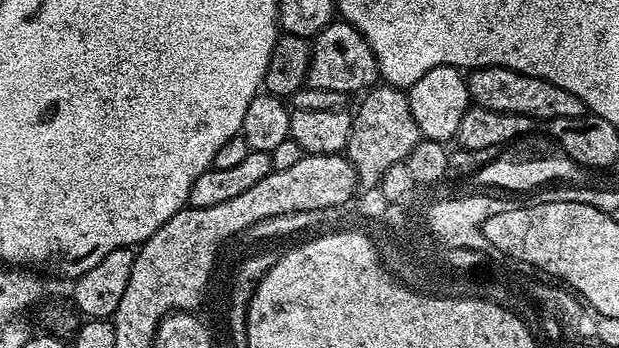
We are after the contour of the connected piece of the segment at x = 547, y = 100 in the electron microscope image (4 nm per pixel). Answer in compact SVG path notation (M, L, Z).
M476 68L469 73L470 99L477 107L507 112L517 116L527 116L536 122L555 120L556 118L576 118L587 115L584 102L560 86L552 86L544 78L520 74L511 68Z

